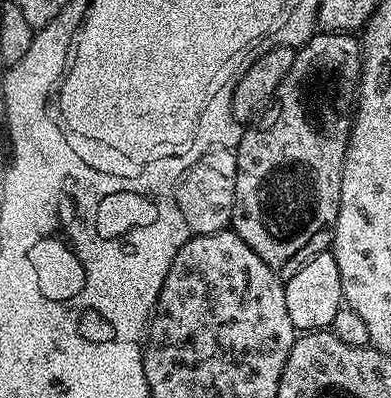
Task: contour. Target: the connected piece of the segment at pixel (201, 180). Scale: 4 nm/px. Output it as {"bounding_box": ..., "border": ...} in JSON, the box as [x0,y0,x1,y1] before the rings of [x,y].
{"bounding_box":[179,147,236,235],"border":[[[215,147],[213,150],[206,151],[199,155],[193,165],[187,167],[181,175],[179,183],[179,203],[181,215],[185,223],[194,235],[208,235],[224,231],[230,226],[232,209],[235,206],[236,195],[236,155],[232,148]]]}

